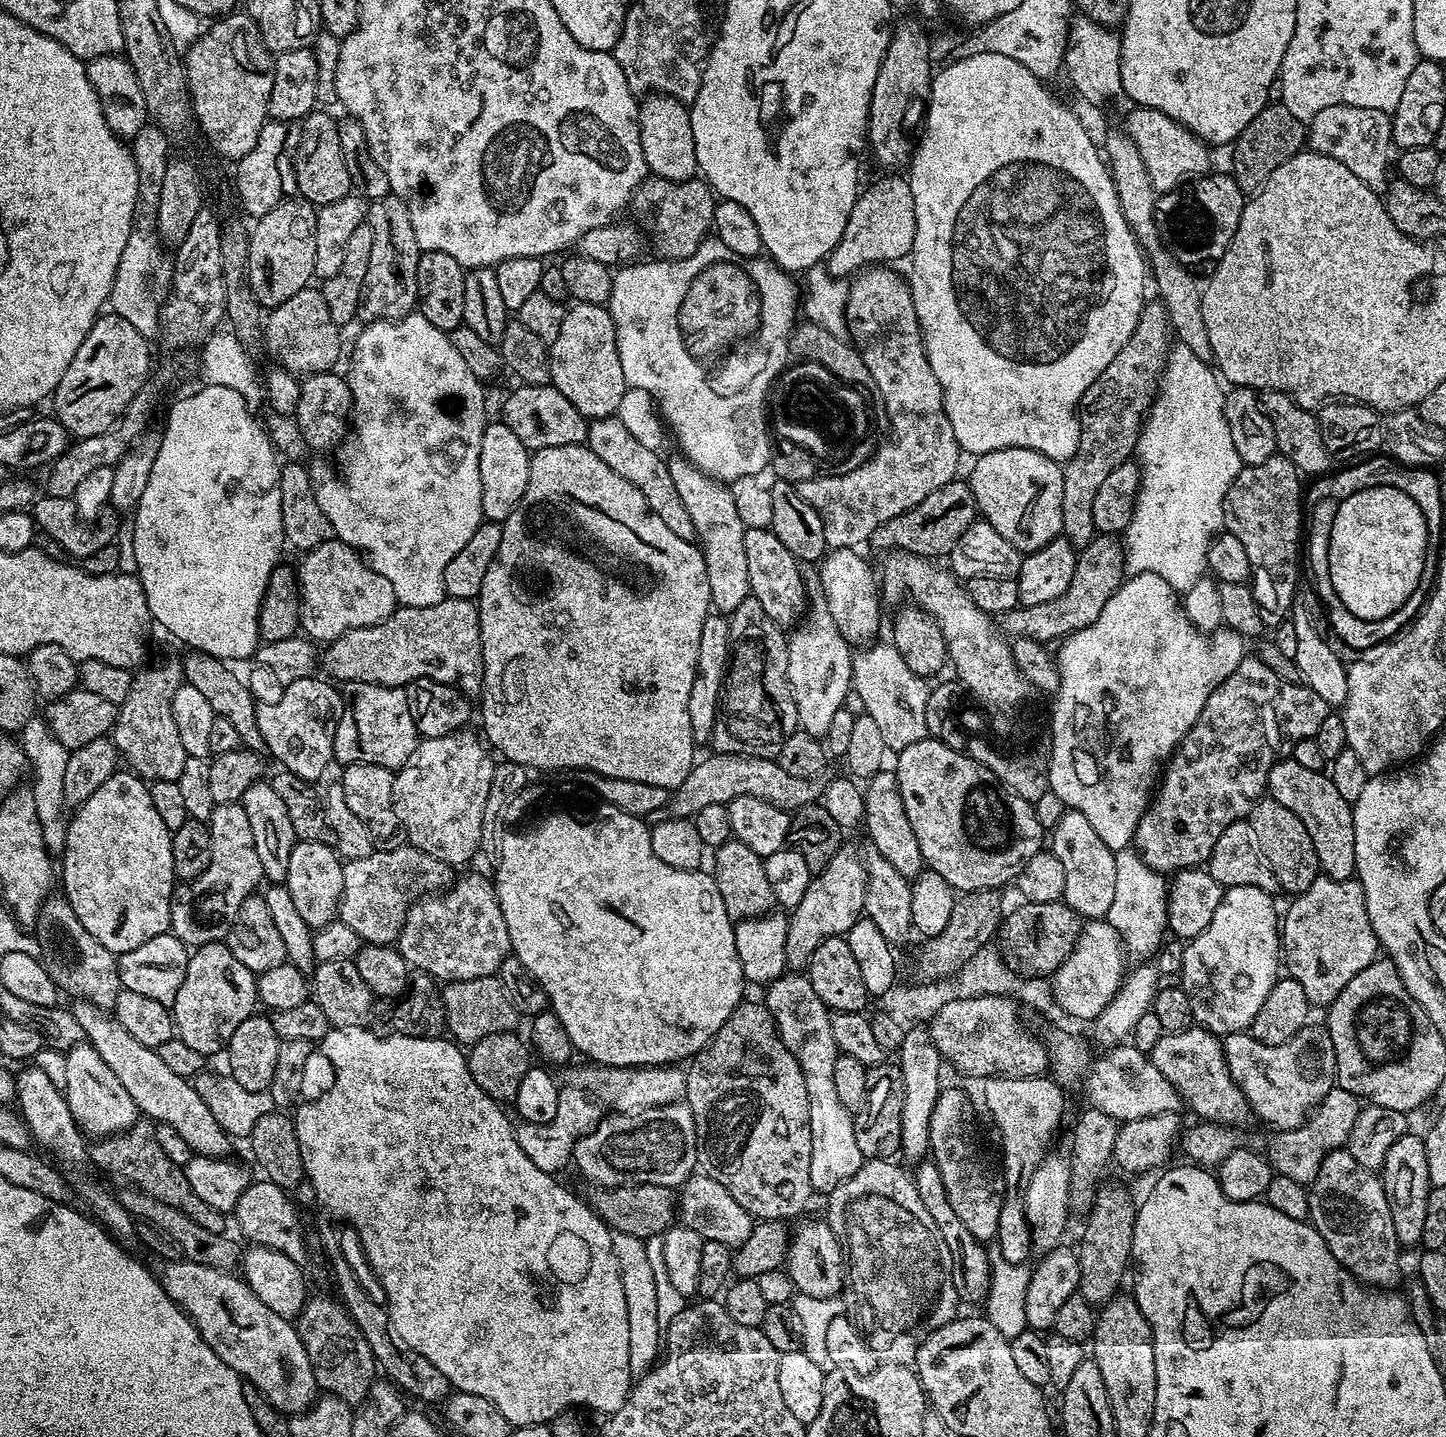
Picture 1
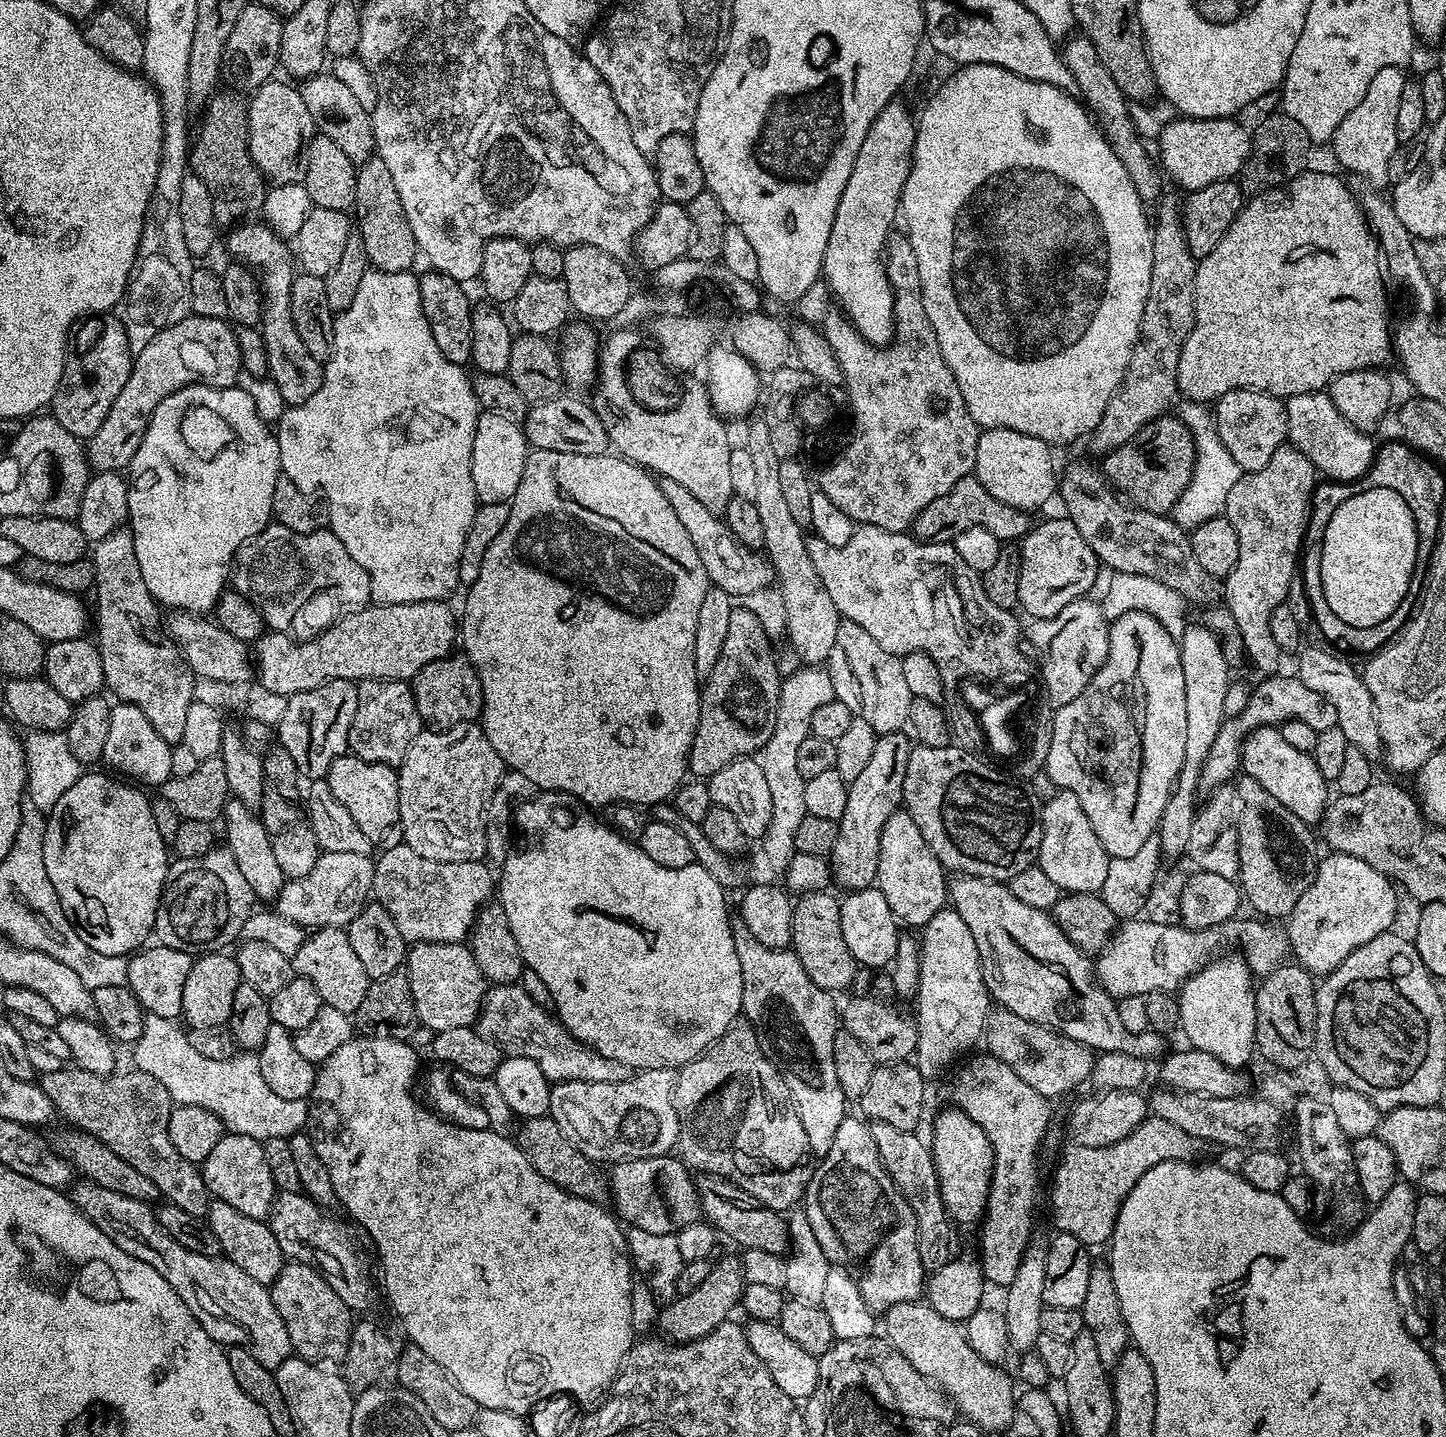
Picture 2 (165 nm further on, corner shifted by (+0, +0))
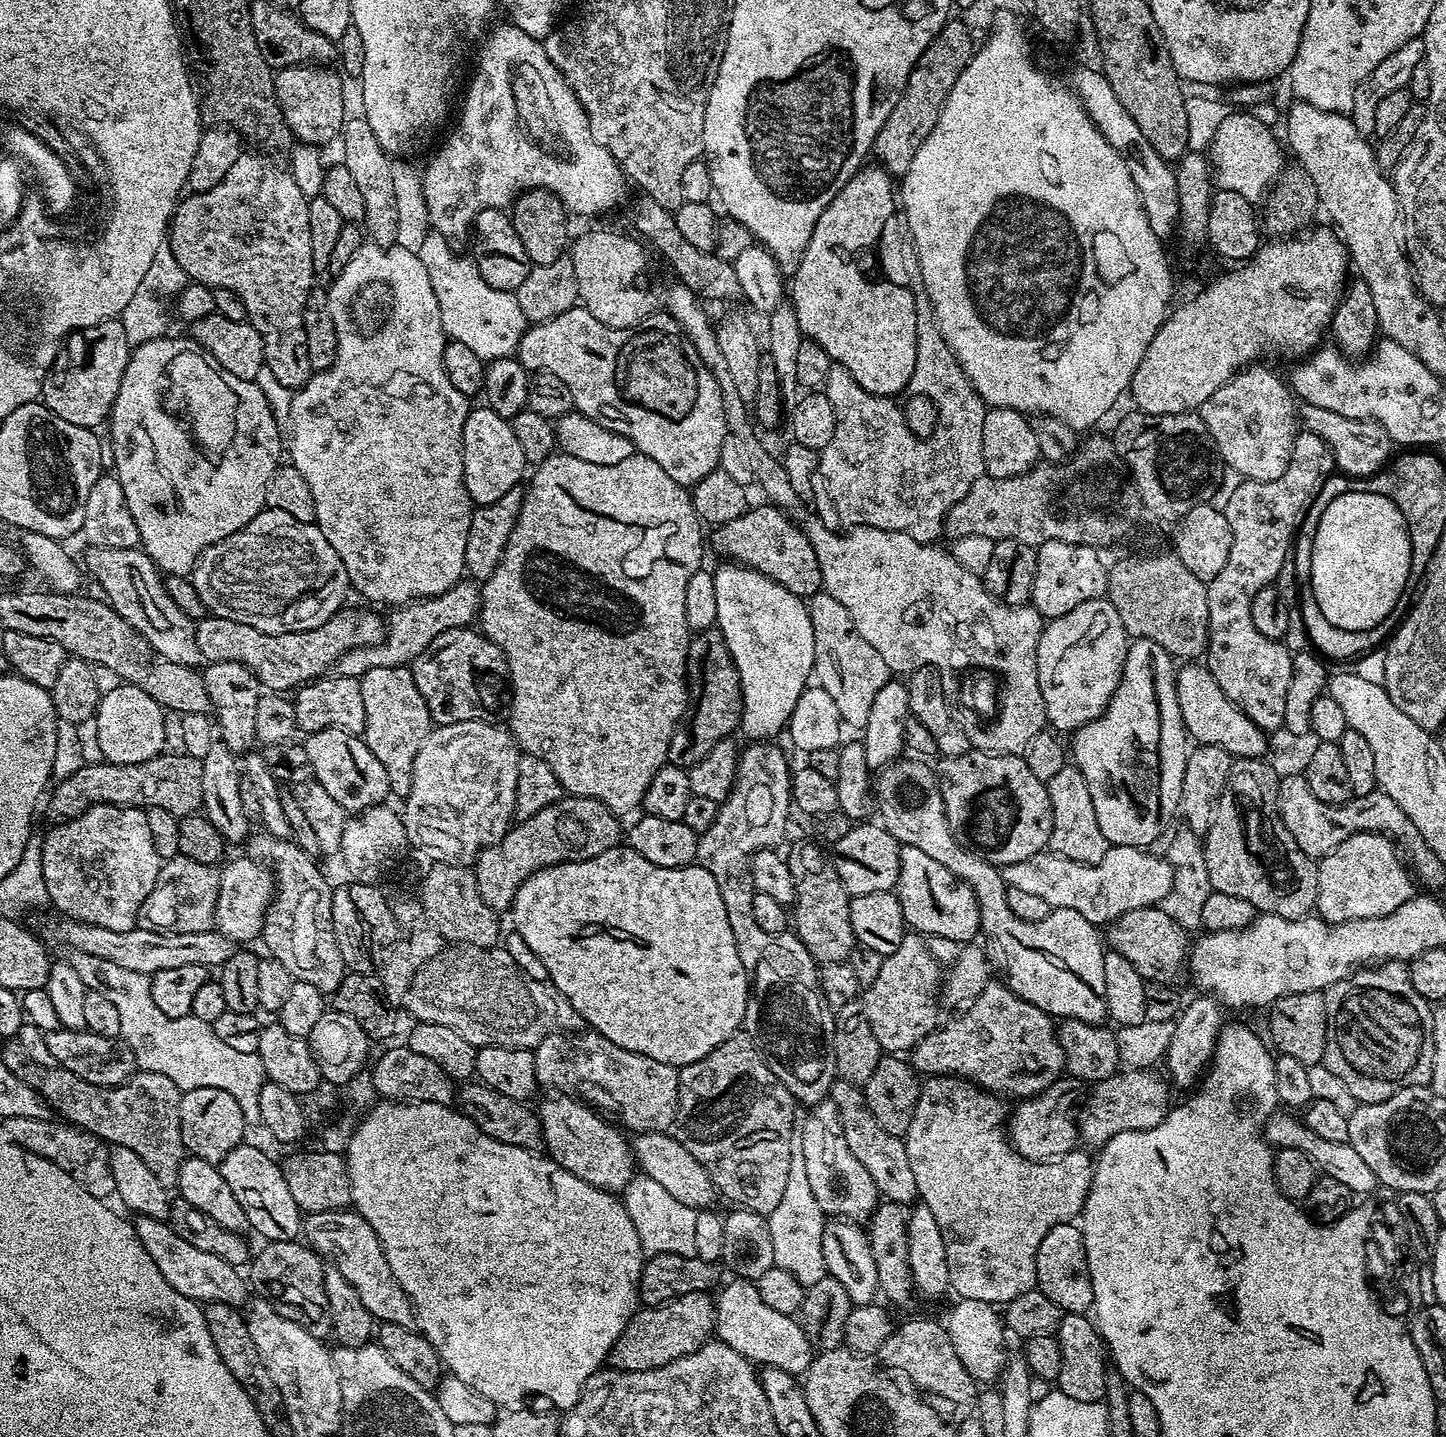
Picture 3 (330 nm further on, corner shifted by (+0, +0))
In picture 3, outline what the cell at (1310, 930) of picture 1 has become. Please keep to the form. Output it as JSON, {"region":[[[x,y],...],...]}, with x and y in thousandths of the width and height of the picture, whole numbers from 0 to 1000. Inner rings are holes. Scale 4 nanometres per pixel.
{"region":[[[937,579],[931,586],[925,588],[922,593],[912,596],[911,622],[909,634],[913,640],[919,643],[927,643],[942,639],[953,639],[967,633],[978,623],[978,610],[972,603],[966,589],[959,582],[953,579]]]}

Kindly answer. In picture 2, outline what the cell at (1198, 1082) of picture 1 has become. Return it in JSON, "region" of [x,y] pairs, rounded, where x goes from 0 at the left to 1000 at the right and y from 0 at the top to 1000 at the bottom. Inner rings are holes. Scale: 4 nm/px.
{"region":[[[662,609],[657,615],[657,629],[674,650],[683,692],[692,702],[727,715],[759,733],[784,733],[792,739],[806,734],[803,719],[781,720],[773,711],[772,696],[759,685],[756,669],[739,656],[725,635],[704,628],[696,614]]]}

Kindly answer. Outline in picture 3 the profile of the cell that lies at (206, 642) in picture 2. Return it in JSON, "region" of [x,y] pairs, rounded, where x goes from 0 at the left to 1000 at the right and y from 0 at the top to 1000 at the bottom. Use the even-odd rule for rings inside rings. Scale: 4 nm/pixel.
{"region":[[[96,381],[93,381],[64,381],[60,382],[57,395],[64,401],[66,401],[66,404],[69,406],[71,417],[77,421],[77,424],[82,427],[85,431],[94,439],[95,441],[100,444],[100,447],[104,451],[104,453],[109,454],[112,458],[115,458],[118,461],[123,461],[131,463],[136,463],[139,461],[140,457],[137,450],[136,449],[136,435],[133,431],[129,427],[126,427],[126,424],[123,424],[123,422],[120,422],[120,418],[118,416],[118,413],[113,410],[113,404],[112,399],[108,392],[98,383]]]}

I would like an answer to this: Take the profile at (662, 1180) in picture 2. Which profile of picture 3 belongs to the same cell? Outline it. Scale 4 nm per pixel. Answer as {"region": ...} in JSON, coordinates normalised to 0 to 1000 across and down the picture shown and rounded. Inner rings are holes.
{"region":[[[379,761],[372,770],[373,790],[376,798],[379,798],[378,804],[394,814],[394,817],[402,820],[402,823],[408,823],[408,825],[416,827],[418,830],[431,830],[441,813],[436,795],[434,793],[431,793],[418,780],[420,779],[403,765],[398,762],[382,762],[385,761]]]}

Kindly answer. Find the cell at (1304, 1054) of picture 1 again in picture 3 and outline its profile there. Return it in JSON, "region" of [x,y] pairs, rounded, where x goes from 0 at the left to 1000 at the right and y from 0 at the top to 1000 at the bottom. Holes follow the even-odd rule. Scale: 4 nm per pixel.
{"region":[[[775,745],[764,752],[757,752],[754,755],[755,761],[750,765],[746,774],[746,791],[756,797],[764,796],[770,789],[779,786],[797,785],[806,778],[809,770],[808,766],[808,752],[799,749],[797,745]]]}

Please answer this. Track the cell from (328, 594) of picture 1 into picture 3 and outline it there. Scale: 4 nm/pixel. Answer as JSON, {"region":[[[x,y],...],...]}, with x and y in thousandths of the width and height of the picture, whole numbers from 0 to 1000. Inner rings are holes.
{"region":[[[183,353],[183,356],[179,356],[173,364],[167,366],[167,369],[165,369],[162,372],[154,374],[154,377],[145,379],[139,386],[138,390],[136,390],[136,393],[131,399],[131,403],[134,411],[137,413],[137,416],[140,416],[140,419],[144,422],[146,428],[159,430],[162,433],[167,433],[170,436],[176,436],[176,438],[181,438],[184,441],[209,440],[212,435],[218,436],[223,431],[227,431],[232,426],[234,426],[236,423],[239,422],[239,418],[238,418],[238,414],[242,412],[239,394],[237,394],[237,388],[234,388],[234,386],[231,386],[231,380],[228,380],[228,377],[225,377],[225,372],[223,372],[223,369],[219,364],[210,365],[209,363],[206,363],[206,360],[201,360],[201,358],[197,358],[196,355],[189,355],[186,353]]]}

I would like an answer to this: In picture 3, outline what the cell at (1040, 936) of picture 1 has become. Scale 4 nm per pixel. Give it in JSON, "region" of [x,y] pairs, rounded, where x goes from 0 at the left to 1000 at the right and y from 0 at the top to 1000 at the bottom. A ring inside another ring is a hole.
{"region":[[[801,630],[788,632],[776,636],[766,644],[765,657],[768,662],[776,664],[792,683],[798,685],[814,684],[816,679],[816,665],[822,659],[822,649],[815,642],[811,640]]]}

